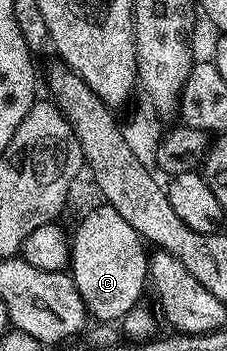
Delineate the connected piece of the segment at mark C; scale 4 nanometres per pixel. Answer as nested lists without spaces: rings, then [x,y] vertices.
[[[99,203],[99,205],[95,206],[94,209],[91,210],[90,213],[87,214],[86,217],[83,218],[81,222],[78,223],[77,230],[72,230],[71,276],[73,282],[75,283],[75,287],[79,291],[79,295],[83,300],[85,300],[85,308],[90,318],[96,319],[98,322],[101,323],[117,323],[113,321],[119,320],[118,322],[120,322],[122,319],[128,318],[129,314],[132,313],[134,309],[138,308],[140,301],[137,300],[140,299],[141,292],[144,291],[145,285],[147,289],[147,282],[150,280],[149,257],[147,256],[147,252],[145,253],[145,249],[147,249],[146,242],[142,240],[142,237],[135,231],[135,228],[131,227],[131,224],[127,223],[127,220],[123,219],[123,217],[119,215],[118,211],[115,211],[114,207],[106,203]]]

